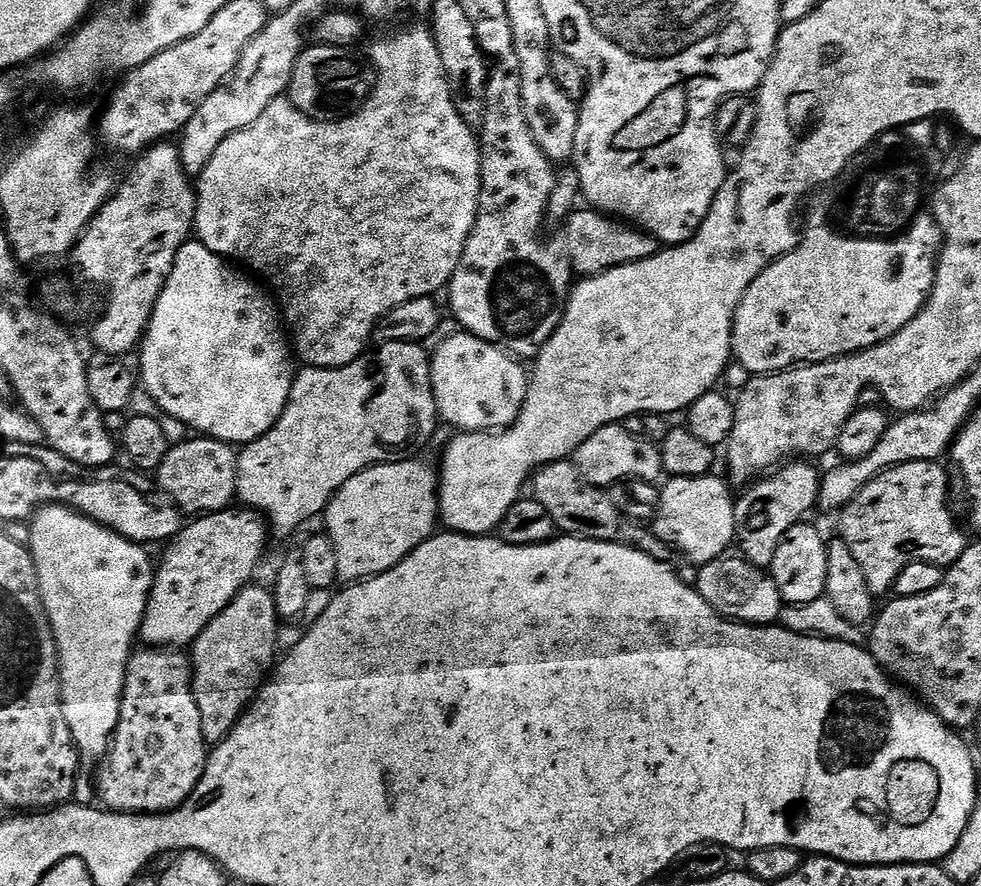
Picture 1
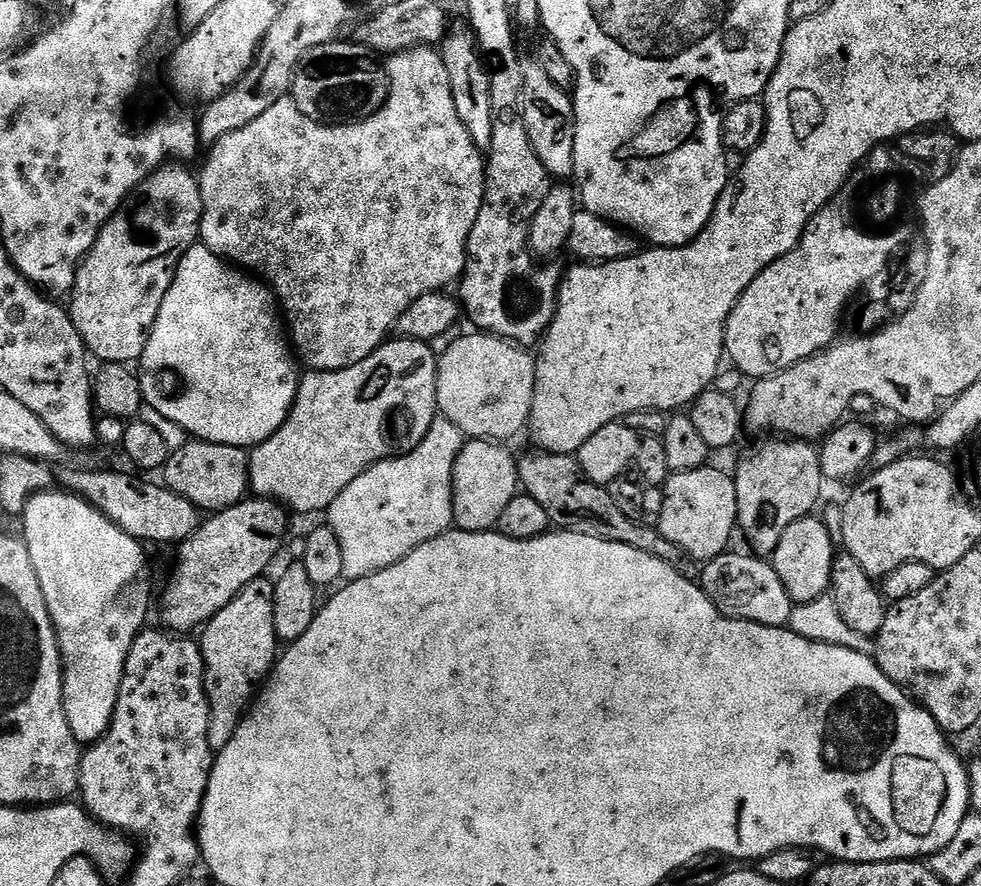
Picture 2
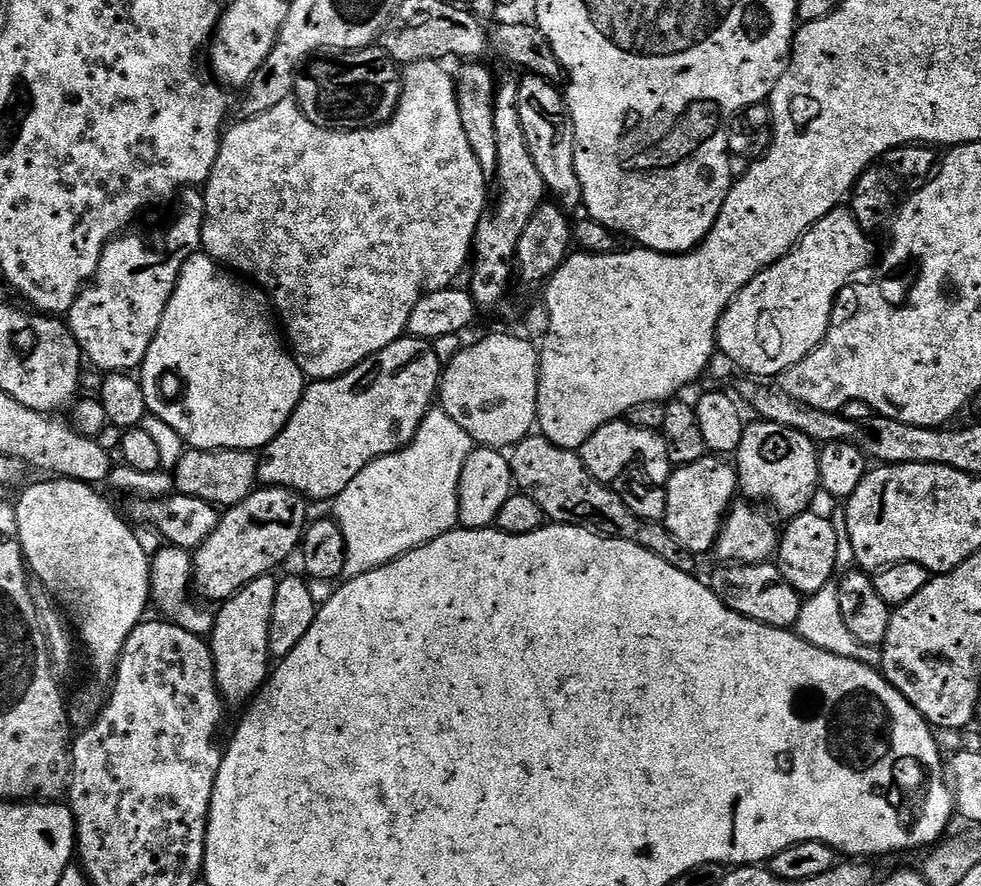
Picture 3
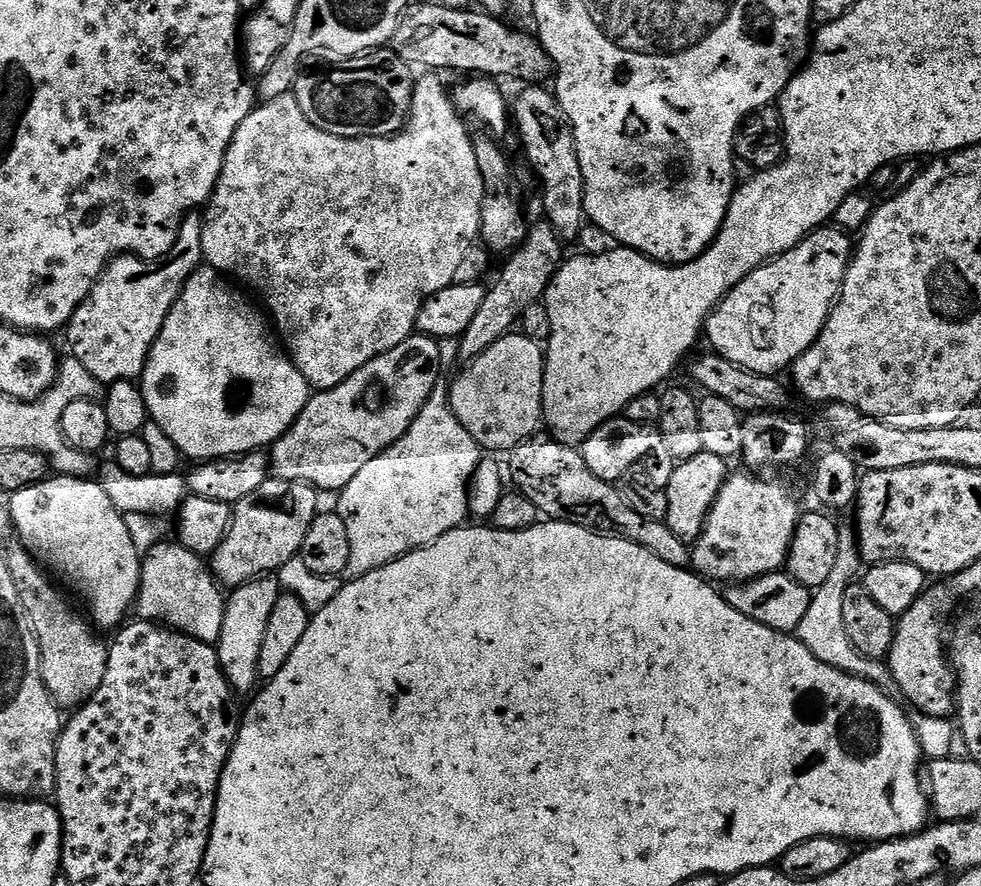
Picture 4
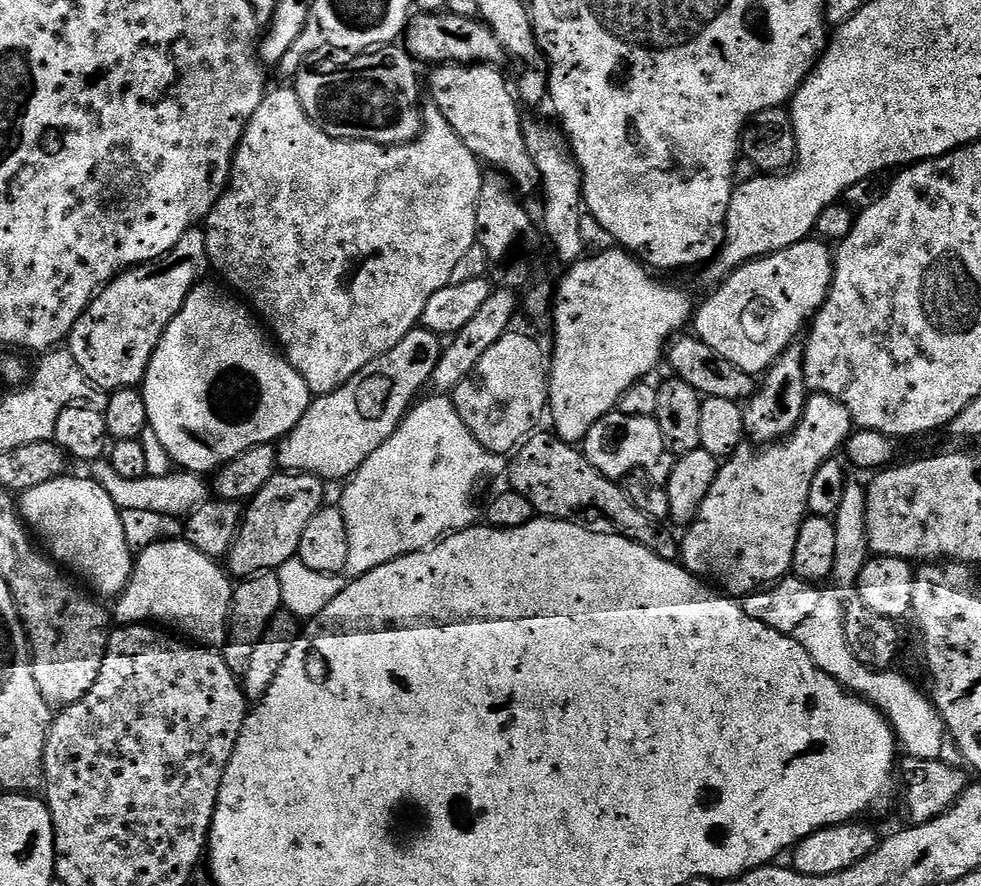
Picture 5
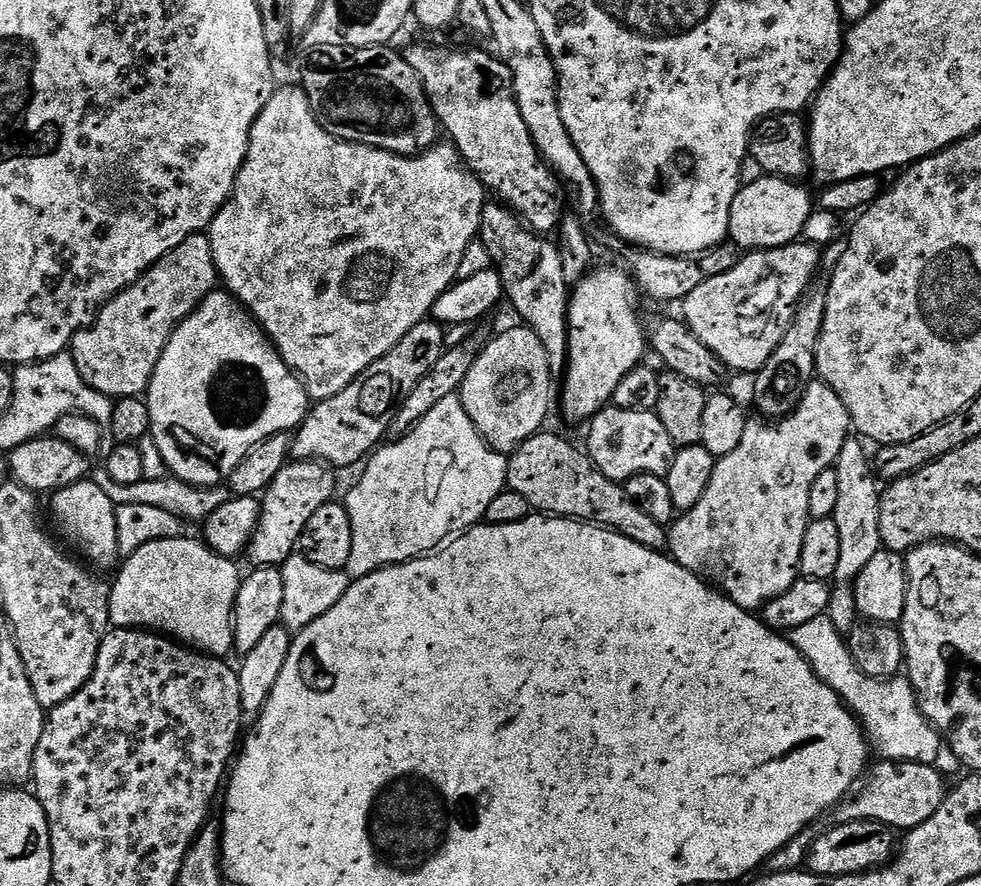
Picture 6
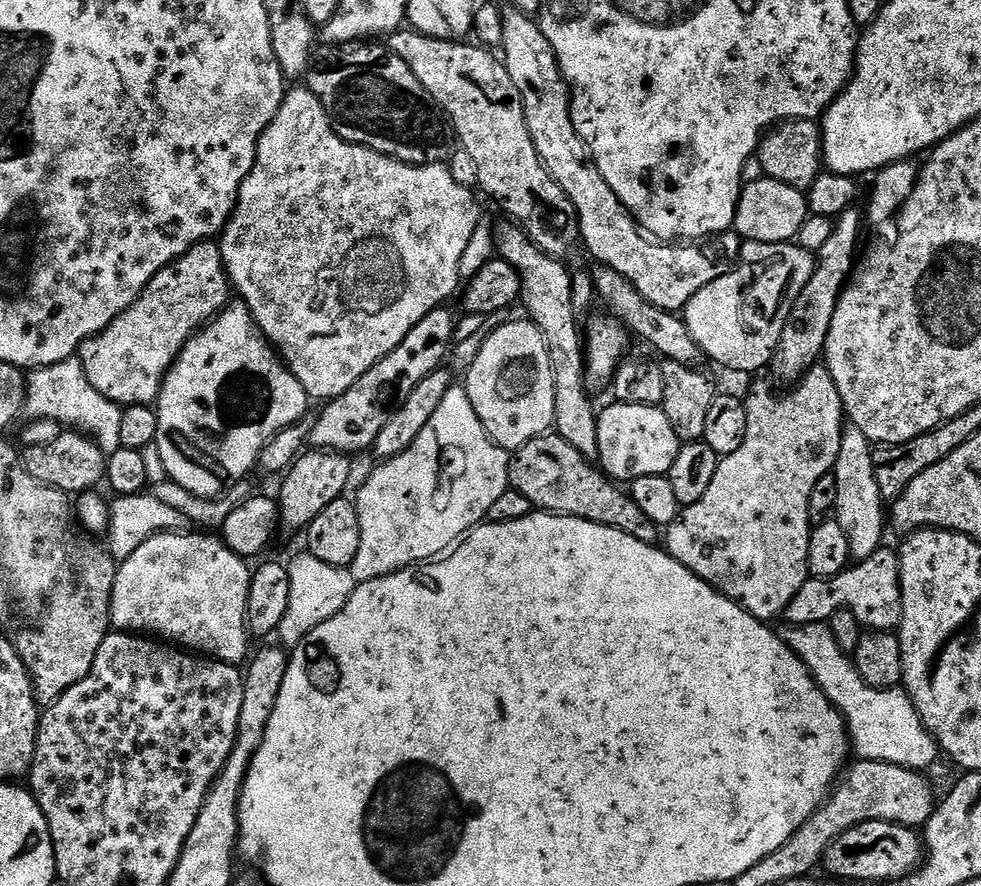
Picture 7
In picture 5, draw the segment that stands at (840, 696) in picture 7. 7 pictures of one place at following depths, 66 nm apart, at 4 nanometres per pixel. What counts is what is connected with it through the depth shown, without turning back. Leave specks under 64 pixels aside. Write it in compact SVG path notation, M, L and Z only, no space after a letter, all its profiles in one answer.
M821 591L818 606L811 612L810 618L806 618L802 626L798 626L794 634L798 646L802 646L802 650L810 654L818 670L830 674L830 678L834 678L847 692L852 692L874 705L888 719L888 725L895 732L899 747L903 751L905 748L911 759L941 759L945 755L943 752L946 729L935 703L925 693L924 697L919 686L911 684L902 673L896 672L897 670L879 672L858 662L854 650L850 650L850 642L846 642L845 601L840 601L839 591L831 591Z

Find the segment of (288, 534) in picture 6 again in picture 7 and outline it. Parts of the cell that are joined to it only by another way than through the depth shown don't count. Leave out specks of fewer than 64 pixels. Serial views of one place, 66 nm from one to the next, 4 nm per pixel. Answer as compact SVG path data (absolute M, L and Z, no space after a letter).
M308 450L297 456L296 461L287 472L283 473L280 484L280 496L278 495L278 520L281 525L284 524L288 528L307 529L310 522L314 522L314 518L318 518L318 514L322 514L322 510L326 510L326 506L330 506L330 502L341 499L345 495L344 487L348 484L348 479L352 476L352 464L347 455L338 452L329 452L327 450Z

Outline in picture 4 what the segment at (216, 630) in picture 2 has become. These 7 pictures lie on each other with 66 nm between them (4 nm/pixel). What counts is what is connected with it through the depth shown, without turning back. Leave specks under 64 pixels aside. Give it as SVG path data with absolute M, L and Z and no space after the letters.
M275 575L257 576L240 588L231 589L224 605L222 634L218 641L220 669L228 679L233 693L251 693L260 680L258 654L262 654L262 634L266 634L266 622L274 610L274 602L282 595L280 581Z

